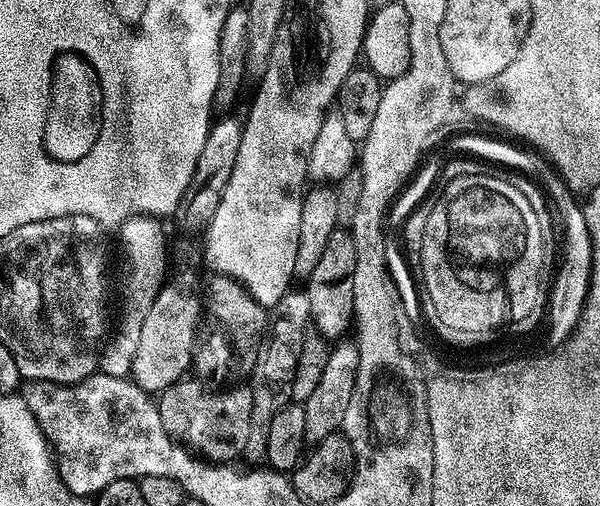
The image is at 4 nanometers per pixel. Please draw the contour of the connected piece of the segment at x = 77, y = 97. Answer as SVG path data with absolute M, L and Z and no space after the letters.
M58 52L48 63L46 87L46 124L42 128L40 154L48 154L50 162L70 162L92 144L96 113L101 112L104 98L103 79L84 57L72 52Z

